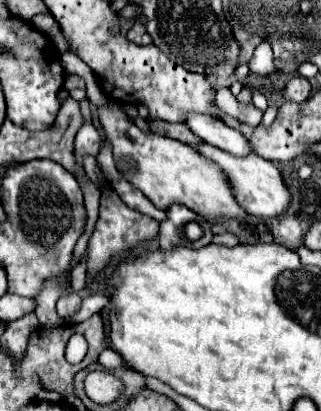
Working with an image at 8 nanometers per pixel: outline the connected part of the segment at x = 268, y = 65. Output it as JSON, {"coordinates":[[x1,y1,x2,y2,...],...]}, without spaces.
{"coordinates":[[268,41,260,43,248,63,250,73,260,75,260,77,268,77,272,73,276,73,276,65,274,65,274,55,272,55,272,47]]}

